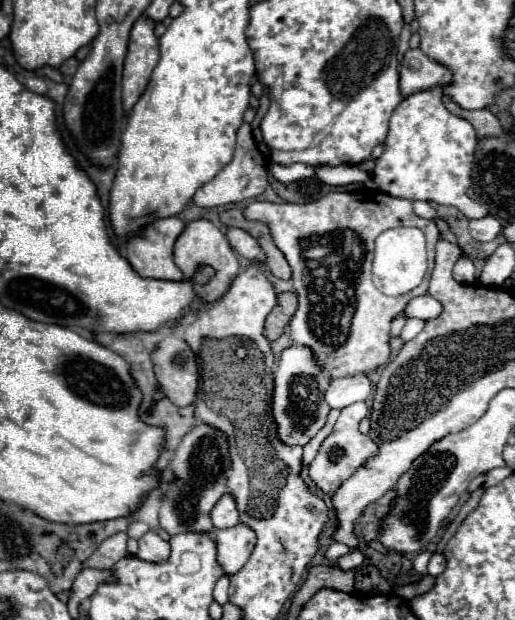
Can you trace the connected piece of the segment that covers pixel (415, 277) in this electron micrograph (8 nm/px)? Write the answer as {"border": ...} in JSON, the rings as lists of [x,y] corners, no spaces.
{"border":[[[391,228],[379,234],[373,258],[373,282],[387,296],[401,296],[421,284],[427,270],[425,236],[419,228]]]}

